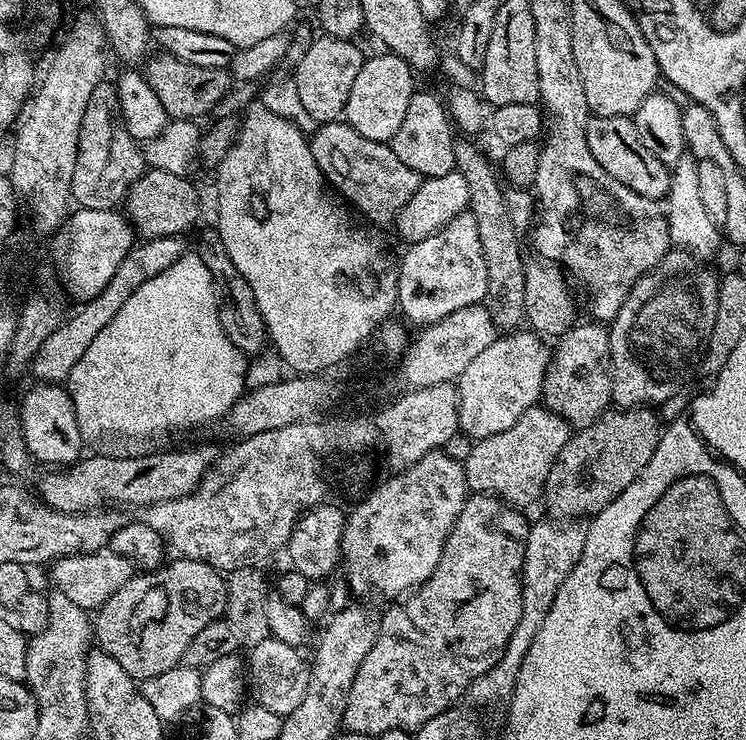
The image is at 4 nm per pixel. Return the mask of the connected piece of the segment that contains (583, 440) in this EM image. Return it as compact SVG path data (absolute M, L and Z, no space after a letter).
M651 407L622 408L609 410L590 426L573 431L568 437L562 454L550 466L550 474L544 483L542 504L548 507L552 518L591 518L601 512L654 458L654 450L660 441L662 420Z

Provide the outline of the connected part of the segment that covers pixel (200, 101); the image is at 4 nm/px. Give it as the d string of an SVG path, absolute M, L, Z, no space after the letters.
M161 51L159 55L149 55L146 63L143 65L142 71L145 78L150 82L150 90L154 90L154 94L158 94L158 102L162 102L166 114L172 120L199 121L201 119L200 116L206 115L207 112L209 114L215 113L218 102L222 102L222 98L226 98L226 94L232 91L234 87L231 71L227 68L190 66L190 62L182 62L182 58L174 58L165 51Z

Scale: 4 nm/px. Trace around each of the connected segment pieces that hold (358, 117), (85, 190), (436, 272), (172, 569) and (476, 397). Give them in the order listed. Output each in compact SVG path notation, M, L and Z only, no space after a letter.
M387 50L381 53L381 56L369 55L362 70L358 70L358 78L344 107L343 119L358 130L362 138L390 142L394 134L398 134L398 126L402 126L402 118L410 106L410 98L418 91L418 84L414 70L402 57Z
M103 82L94 90L81 122L77 165L74 167L71 199L81 208L102 210L125 203L128 190L146 171L141 145L130 135L116 103L116 85Z
M465 210L458 214L446 226L442 226L442 230L417 244L408 244L406 250L408 253L398 260L400 277L396 303L399 315L404 315L403 319L409 325L437 324L442 318L454 314L454 310L474 306L487 297L486 258L482 258L478 222L474 222L472 212Z
M176 558L173 564L168 562L155 570L148 570L143 574L134 574L126 582L126 586L122 586L122 590L117 590L115 594L110 594L108 601L101 608L95 609L94 640L98 645L99 651L110 654L110 658L114 658L114 662L118 662L118 666L122 666L122 670L126 670L126 674L130 674L133 680L137 682L158 678L158 674L166 674L166 670L181 667L184 655L186 654L186 646L190 646L190 642L194 642L194 638L197 637L204 627L210 626L210 622L223 617L226 610L226 586L224 582L225 577L217 572L215 568L211 568L206 562L198 562L197 560L189 560L187 558Z
M512 330L509 331L507 334L500 334L497 335L496 340L494 342L490 342L490 346L486 346L486 350L482 350L482 354L478 354L478 358L474 358L474 362L470 362L470 366L466 366L466 370L462 370L462 374L460 375L460 379L456 384L456 393L459 394L458 398L458 422L460 423L459 431L463 433L467 437L471 437L473 441L477 440L485 440L486 438L490 438L494 434L502 434L502 430L510 430L510 426L514 426L514 422L518 422L518 418L522 418L522 414L526 414L526 410L530 410L534 405L541 399L542 393L544 391L544 379L546 378L546 370L548 369L548 364L552 361L552 353L550 351L549 345L544 345L545 341L541 339L537 333L531 330Z

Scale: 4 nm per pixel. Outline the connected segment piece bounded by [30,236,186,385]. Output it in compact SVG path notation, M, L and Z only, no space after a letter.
M167 236L137 243L130 250L130 254L122 258L122 266L114 270L114 278L110 278L108 285L93 300L81 303L77 307L80 309L77 312L75 309L65 319L64 324L58 326L58 330L54 330L54 334L50 334L46 342L42 342L42 350L38 350L38 354L30 365L31 375L36 375L35 379L45 384L63 385L74 370L74 366L78 366L78 358L82 358L82 354L90 350L94 338L98 338L98 334L102 334L102 330L110 326L110 322L114 320L114 314L122 310L126 298L130 298L130 294L134 294L134 290L138 290L142 282L150 282L150 278L162 274L162 270L174 266L174 262L178 262L186 255L184 242L179 236Z

